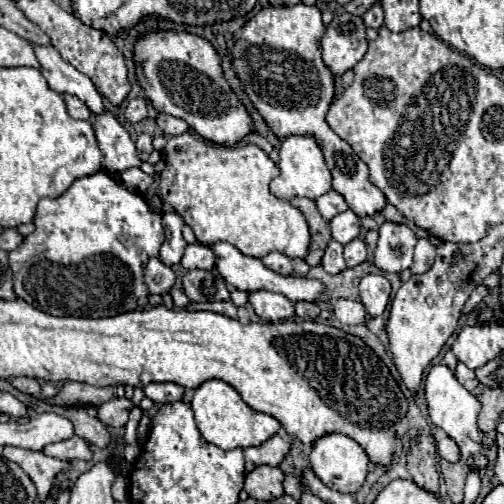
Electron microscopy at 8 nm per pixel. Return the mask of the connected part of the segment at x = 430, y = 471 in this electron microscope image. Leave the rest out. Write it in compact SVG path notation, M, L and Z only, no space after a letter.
M430 432L420 436L418 444L410 448L410 456L406 456L406 460L408 460L408 470L412 474L412 480L430 492L438 492L436 438Z

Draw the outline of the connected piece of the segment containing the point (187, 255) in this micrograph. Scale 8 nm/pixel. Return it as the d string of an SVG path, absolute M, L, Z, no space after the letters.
M192 244L192 246L186 248L180 264L182 264L186 270L194 270L194 268L212 270L214 264L216 264L216 254L214 254L212 248L208 248L208 246Z

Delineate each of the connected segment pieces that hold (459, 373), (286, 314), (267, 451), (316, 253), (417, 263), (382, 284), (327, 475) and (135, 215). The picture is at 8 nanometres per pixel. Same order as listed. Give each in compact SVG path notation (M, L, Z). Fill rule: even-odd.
M458 362L458 366L456 366L454 374L456 374L458 382L460 382L466 390L470 390L470 392L472 392L472 390L478 386L478 380L476 380L476 376L474 376L474 370L470 370L470 368L468 368L468 366L464 366L462 362Z
M256 290L248 296L254 312L266 320L266 322L278 322L294 316L294 304L284 294L268 292L268 290Z
M274 434L260 446L250 446L244 450L246 458L246 472L250 472L254 466L268 464L268 466L280 466L286 454L290 452L290 442L286 442L280 434Z
M292 198L290 204L296 206L298 210L302 210L302 214L306 216L306 222L310 226L310 250L308 250L304 262L310 268L318 266L320 260L322 260L322 254L324 254L324 248L330 242L330 228L322 220L322 216L316 210L316 204L312 200L308 200L308 198Z
M420 238L416 248L414 248L414 264L412 264L412 274L424 274L432 268L436 256L436 246L430 244L426 238Z
M368 274L360 280L360 298L370 316L380 316L390 298L390 282L382 274Z
M324 434L314 442L314 448L310 452L310 466L314 470L314 474L332 490L344 492L344 494L354 494L360 490L360 486L366 480L368 474L368 464L370 458L364 452L364 448L354 442L350 436L344 434Z
M106 172L82 176L58 198L42 198L34 218L36 230L24 236L22 244L8 252L8 264L14 274L14 292L30 306L52 316L88 316L104 318L144 308L148 288L144 284L144 266L150 256L158 256L164 242L160 214L154 214L142 196L126 190Z

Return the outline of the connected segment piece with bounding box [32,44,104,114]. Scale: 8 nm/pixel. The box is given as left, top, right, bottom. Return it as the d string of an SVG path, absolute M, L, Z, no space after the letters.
M32 44L32 46L42 66L40 72L54 92L78 96L94 114L100 114L104 110L102 96L98 94L98 90L94 88L88 76L78 72L72 64L64 62L54 46L40 46L40 44Z

